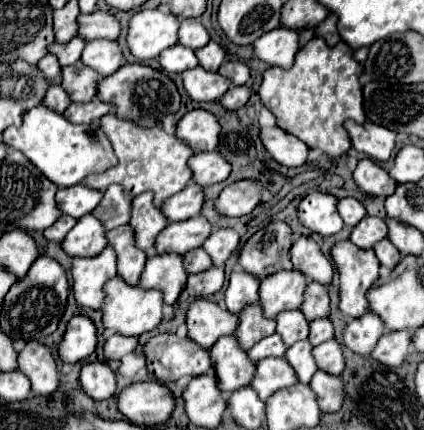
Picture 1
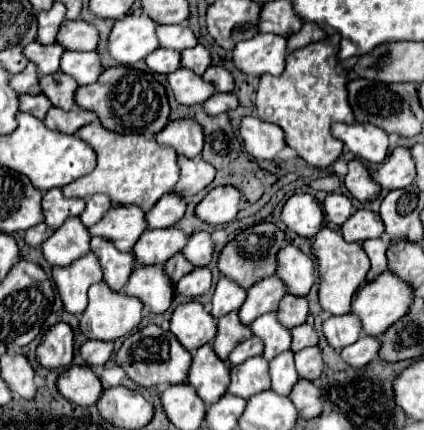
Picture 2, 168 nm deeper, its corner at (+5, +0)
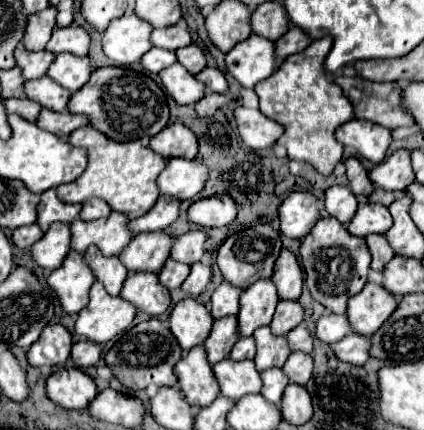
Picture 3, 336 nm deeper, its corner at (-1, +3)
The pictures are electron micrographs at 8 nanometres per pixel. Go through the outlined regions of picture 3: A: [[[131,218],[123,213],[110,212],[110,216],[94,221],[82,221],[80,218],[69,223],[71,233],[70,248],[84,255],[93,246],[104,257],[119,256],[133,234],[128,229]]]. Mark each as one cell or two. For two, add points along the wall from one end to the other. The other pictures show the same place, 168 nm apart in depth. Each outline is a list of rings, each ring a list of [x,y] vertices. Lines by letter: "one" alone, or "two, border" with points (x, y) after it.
A: one

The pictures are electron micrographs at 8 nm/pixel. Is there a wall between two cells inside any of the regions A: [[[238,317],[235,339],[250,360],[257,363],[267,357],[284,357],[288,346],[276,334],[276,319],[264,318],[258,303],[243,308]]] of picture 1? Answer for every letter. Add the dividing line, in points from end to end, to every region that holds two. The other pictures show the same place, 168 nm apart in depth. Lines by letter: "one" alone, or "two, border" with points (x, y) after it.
A: two, border (275, 333), (272, 332), (264, 336), (246, 351)

